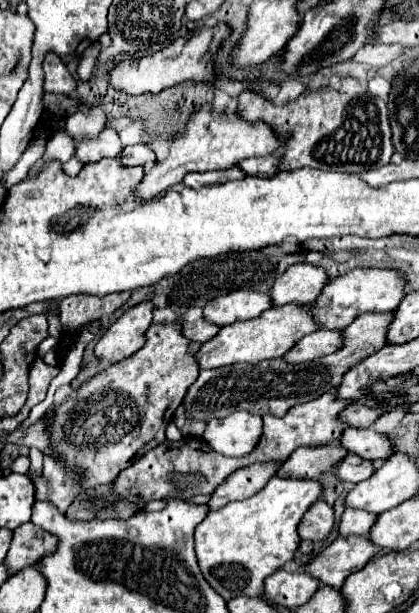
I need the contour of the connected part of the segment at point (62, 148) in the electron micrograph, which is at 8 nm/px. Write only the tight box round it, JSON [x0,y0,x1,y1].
[27,133,75,177]

